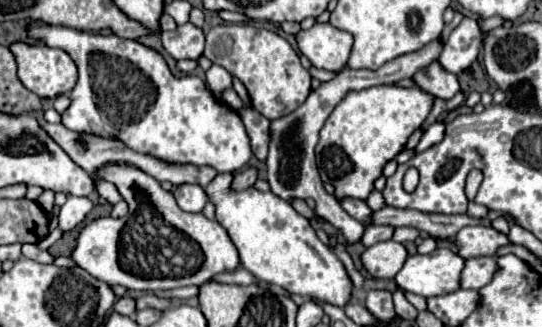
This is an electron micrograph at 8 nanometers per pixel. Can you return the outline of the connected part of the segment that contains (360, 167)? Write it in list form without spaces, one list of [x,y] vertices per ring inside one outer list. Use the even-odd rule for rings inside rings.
[[[377,85],[371,89],[363,89],[363,91],[349,91],[341,99],[341,103],[333,109],[329,119],[325,121],[321,135],[319,135],[317,149],[315,149],[317,169],[321,173],[321,179],[331,181],[331,185],[335,187],[335,199],[343,201],[345,197],[353,197],[353,199],[365,201],[369,193],[373,191],[375,179],[383,175],[385,163],[397,157],[405,149],[411,133],[419,129],[423,121],[427,119],[431,105],[433,105],[433,97],[417,87],[403,89],[403,87],[393,87],[393,85]]]

